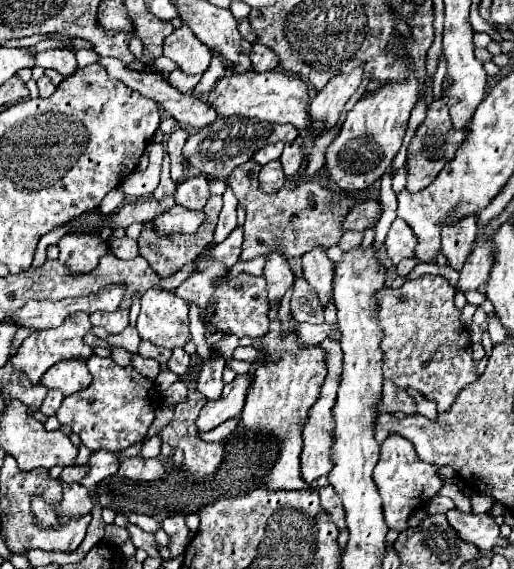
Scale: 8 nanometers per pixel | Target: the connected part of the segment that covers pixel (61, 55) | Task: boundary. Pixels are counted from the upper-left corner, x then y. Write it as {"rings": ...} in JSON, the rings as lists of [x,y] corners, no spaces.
{"rings":[[[62,48],[62,50],[46,50],[36,54],[34,58],[36,66],[40,68],[52,68],[56,72],[60,72],[62,76],[72,76],[78,70],[74,52],[70,48]]]}

